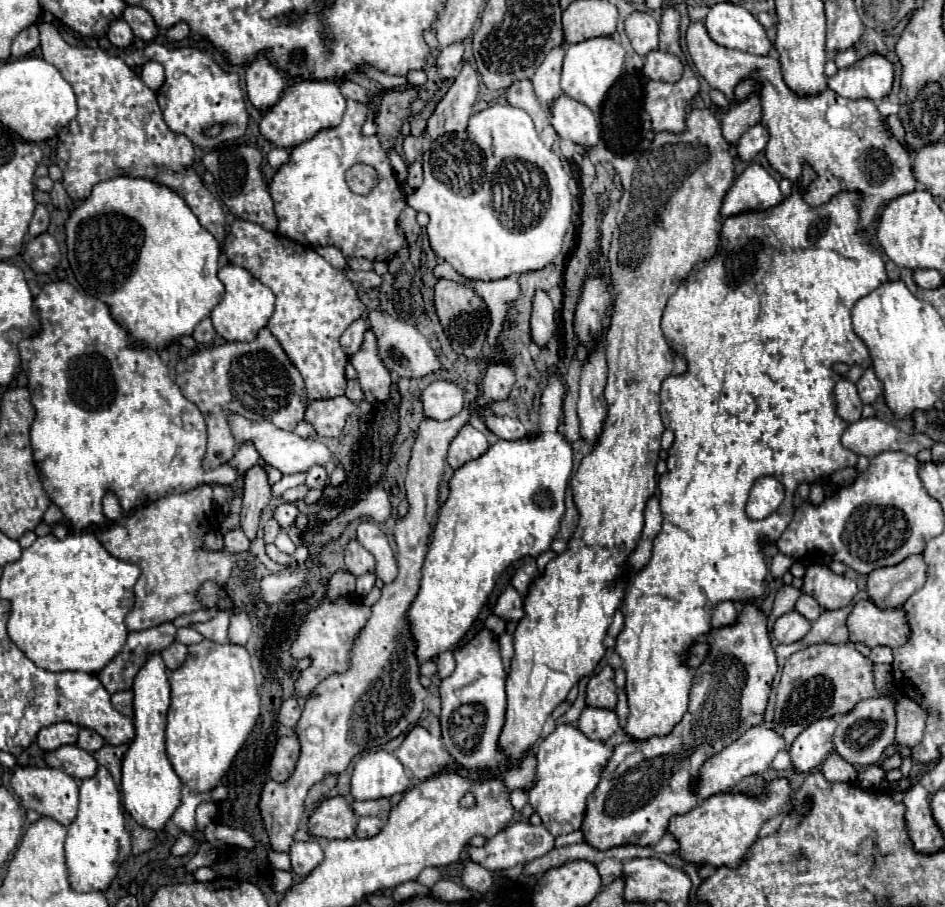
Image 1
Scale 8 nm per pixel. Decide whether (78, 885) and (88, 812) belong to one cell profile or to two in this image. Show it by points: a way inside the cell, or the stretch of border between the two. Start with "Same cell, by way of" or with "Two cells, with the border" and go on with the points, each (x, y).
Same cell, by way of (83, 826)

